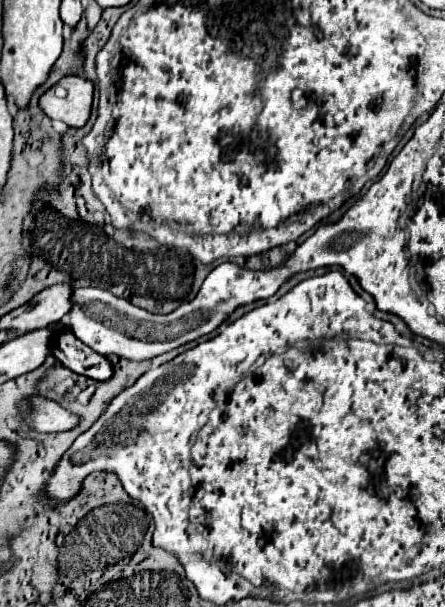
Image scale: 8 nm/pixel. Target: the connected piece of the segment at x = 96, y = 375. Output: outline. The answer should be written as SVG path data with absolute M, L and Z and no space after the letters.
M58 323L56 331L58 331L58 339L56 345L50 347L50 351L64 367L72 369L74 373L86 375L90 379L98 379L98 381L110 379L112 365L104 355L94 353L80 339L76 339L68 325Z

